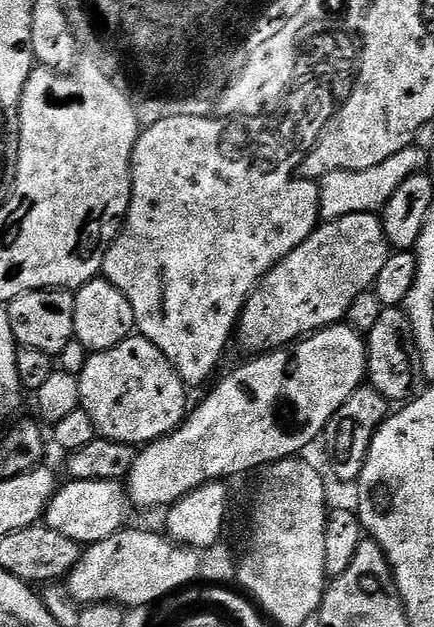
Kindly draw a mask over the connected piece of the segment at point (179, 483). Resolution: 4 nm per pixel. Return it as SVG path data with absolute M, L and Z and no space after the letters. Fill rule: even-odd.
M347 323L305 336L291 347L274 349L257 356L228 373L208 393L208 398L185 416L180 428L173 429L156 441L149 441L137 452L132 470L126 478L128 500L136 505L173 505L190 491L207 481L228 479L231 473L259 470L274 461L303 454L304 448L323 434L334 411L365 384L368 375L368 347L358 330Z

